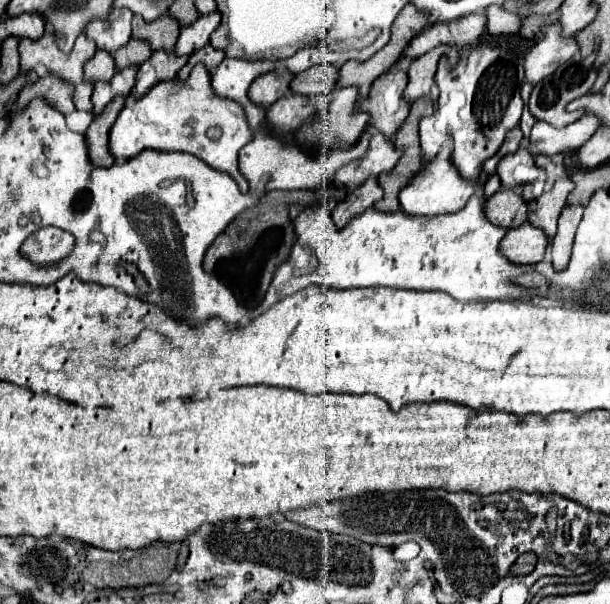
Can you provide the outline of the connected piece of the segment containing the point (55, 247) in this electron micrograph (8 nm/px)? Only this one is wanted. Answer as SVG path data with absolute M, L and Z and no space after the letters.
M44 227L36 233L32 233L24 245L22 253L32 261L32 263L56 263L62 257L66 257L72 251L74 237L62 229L56 227Z

